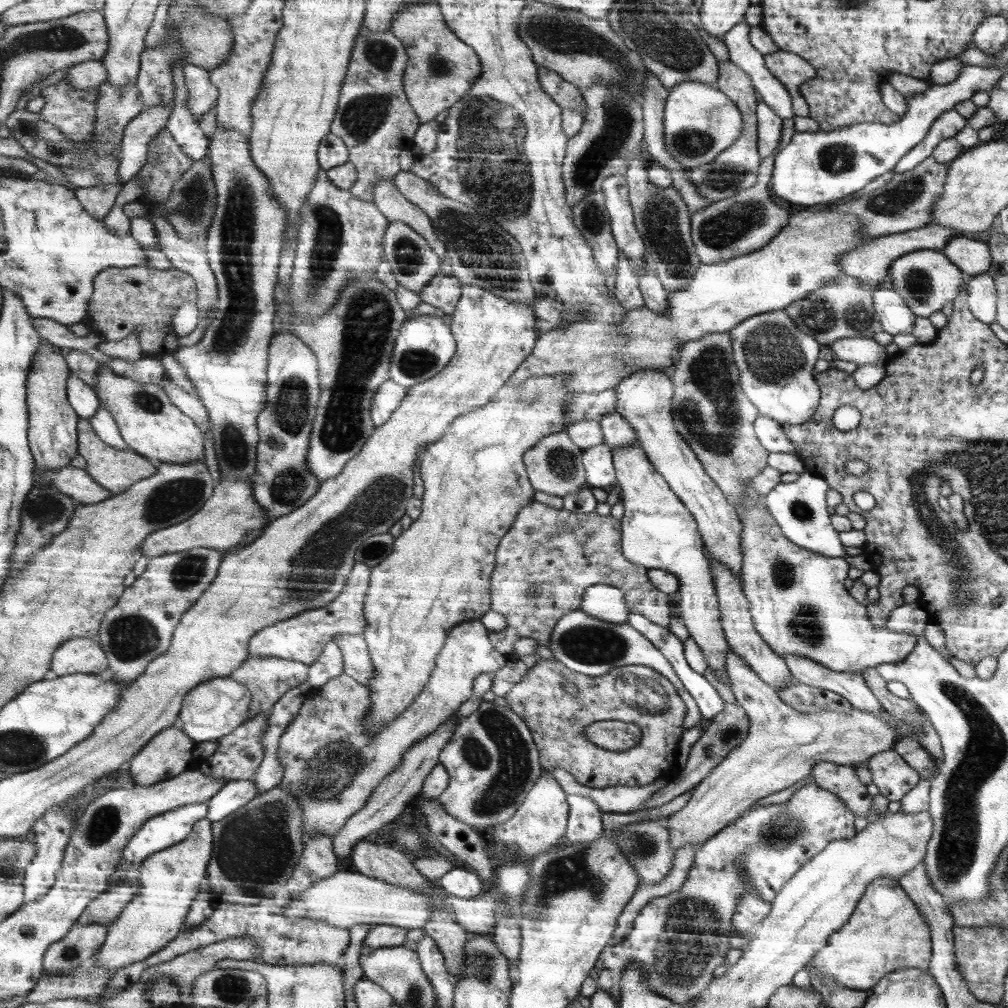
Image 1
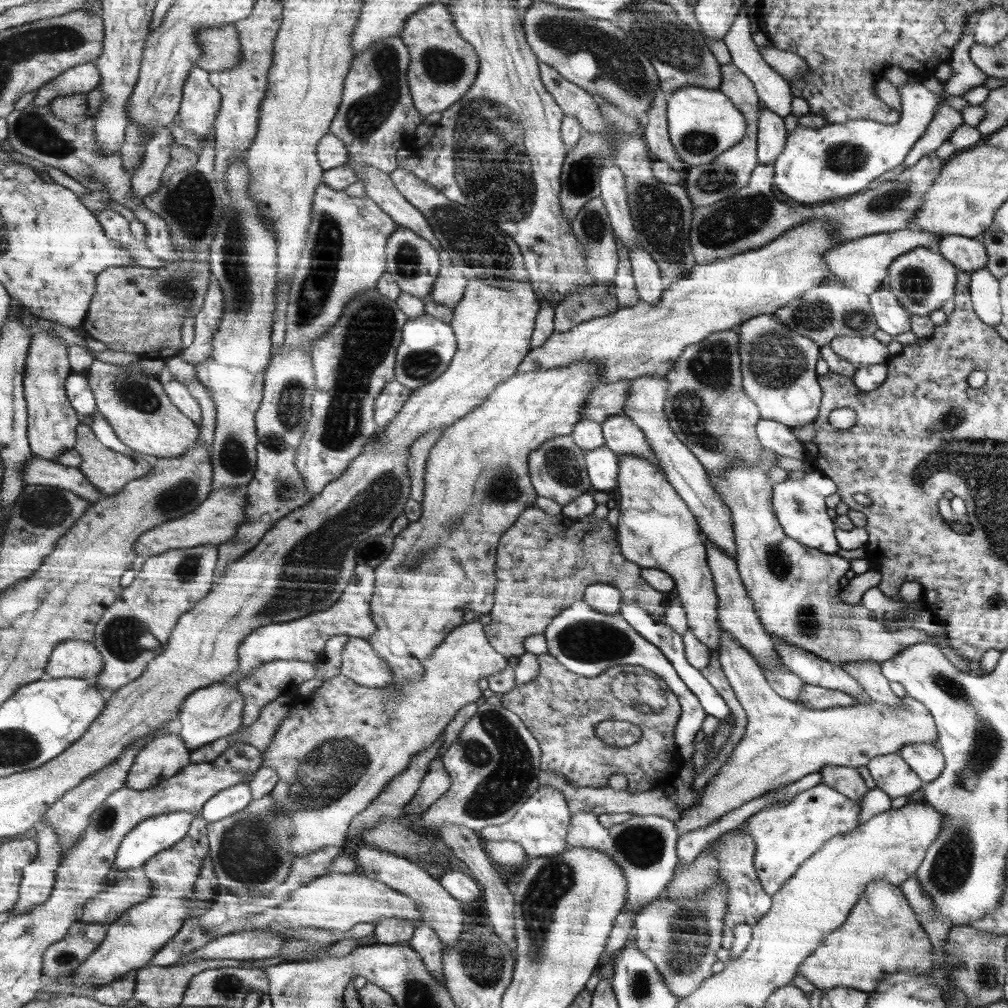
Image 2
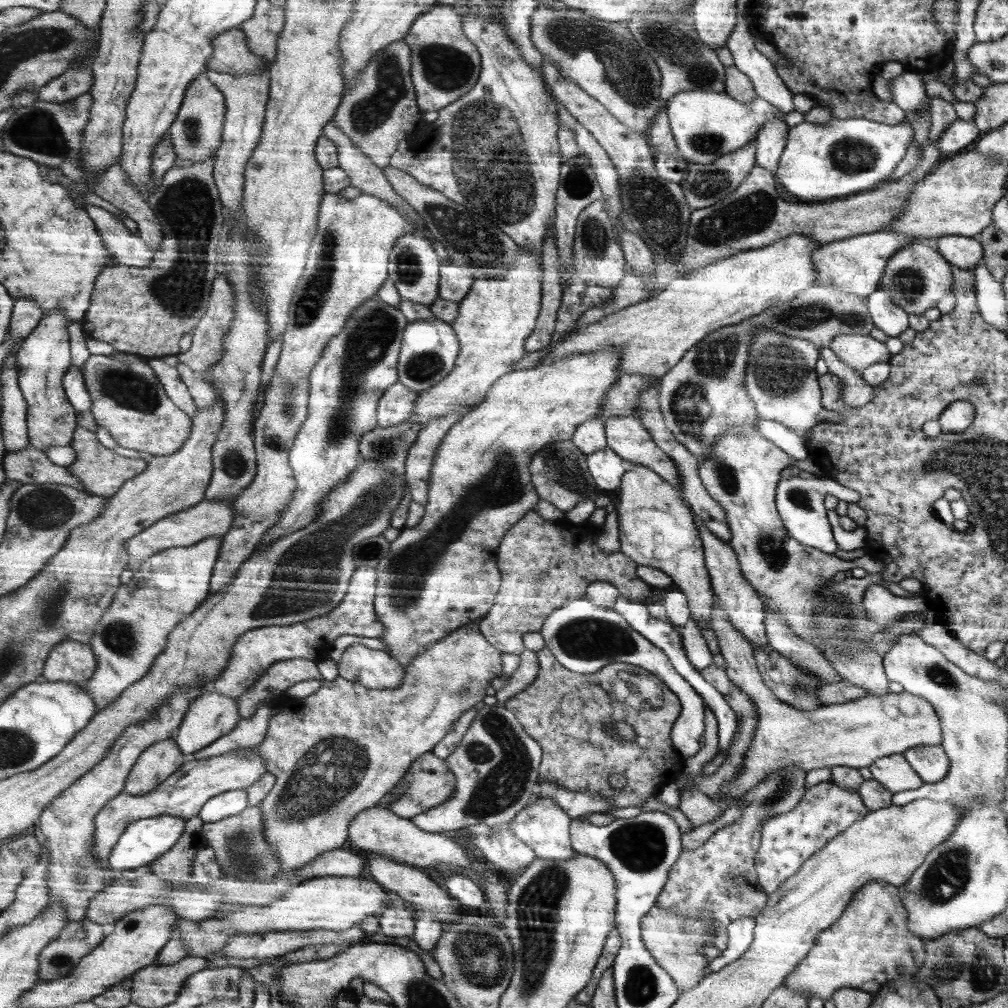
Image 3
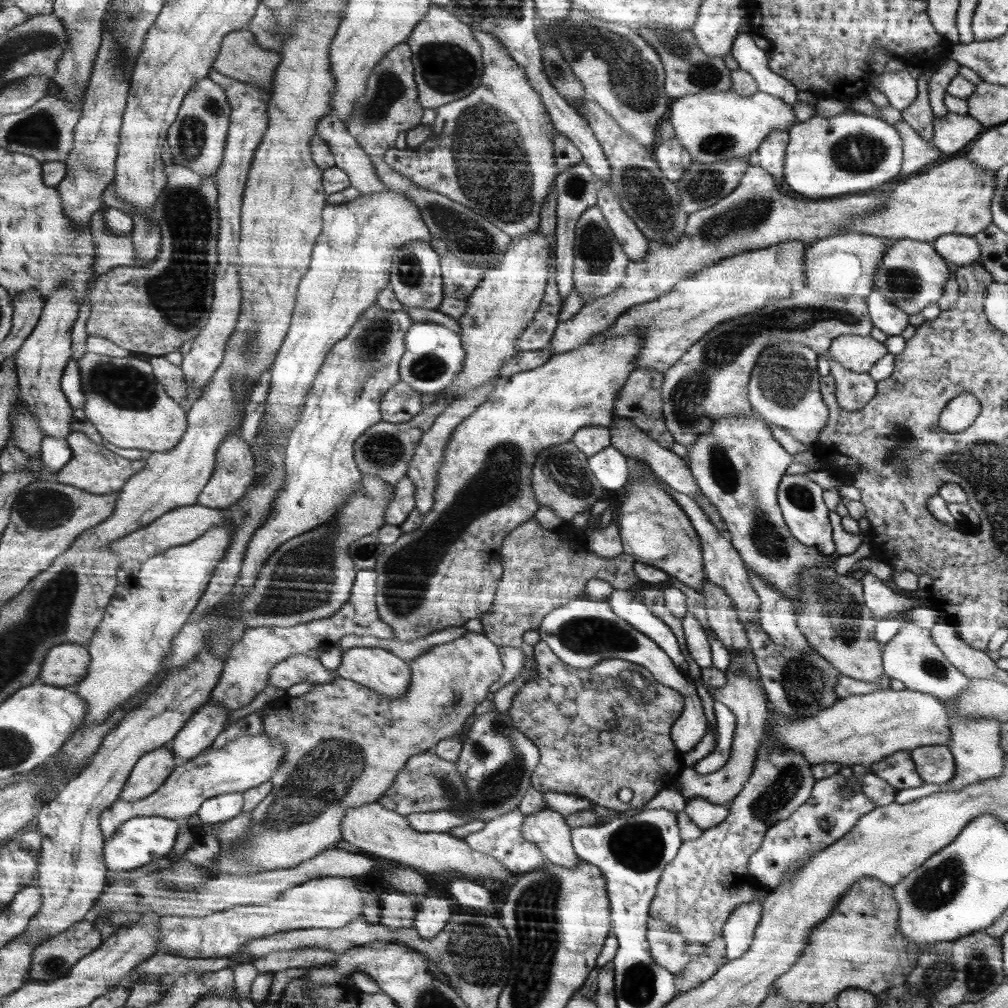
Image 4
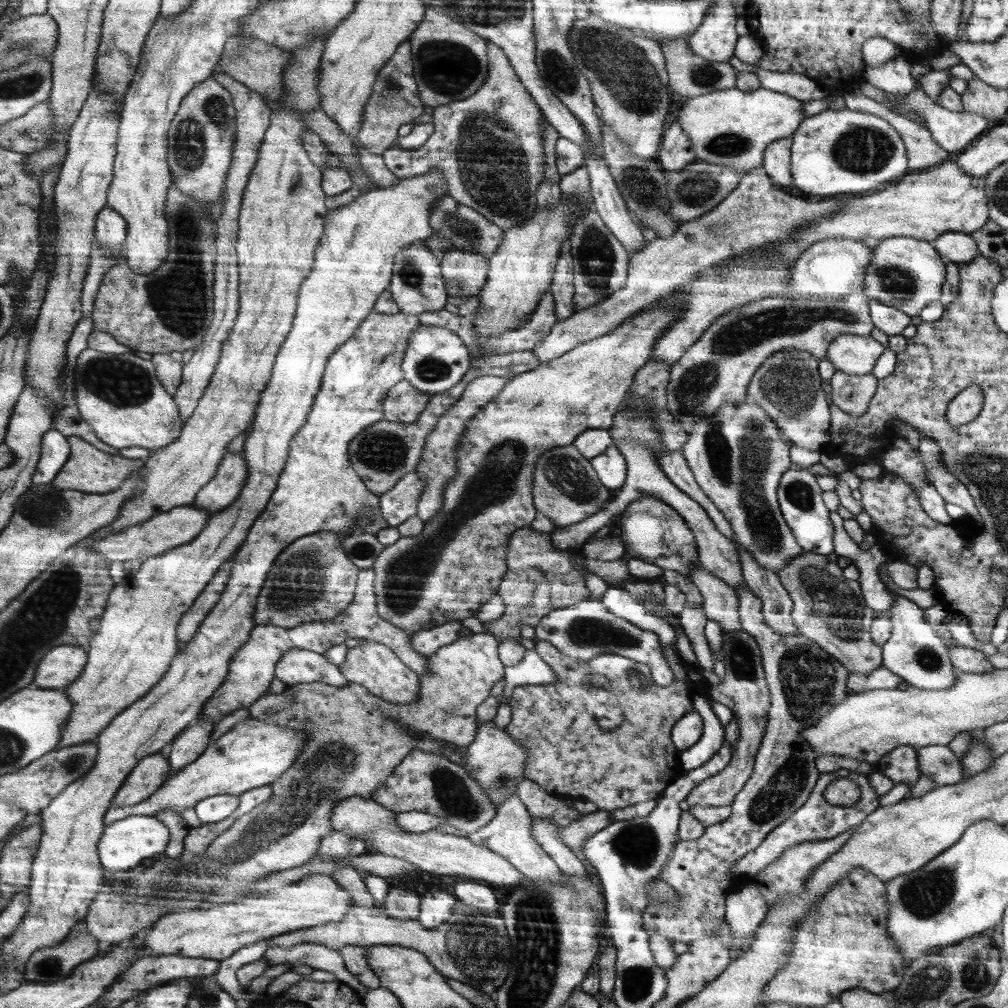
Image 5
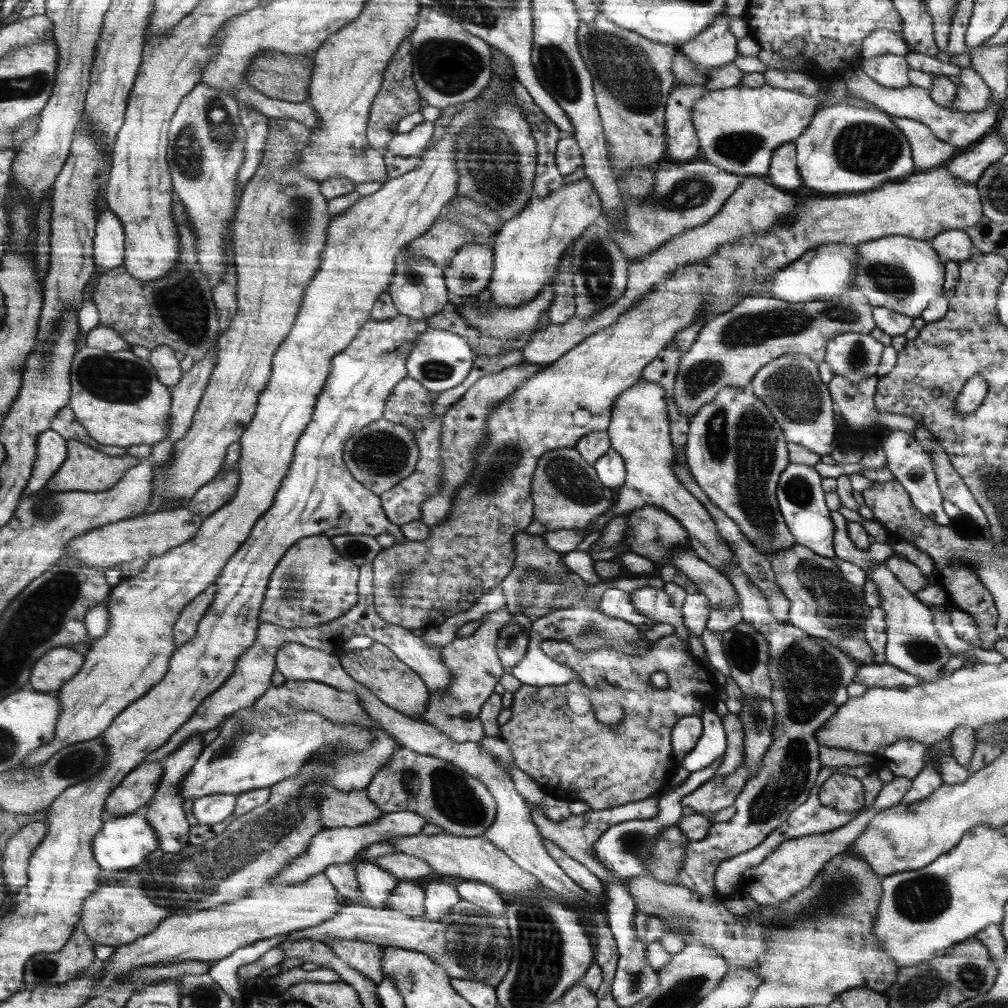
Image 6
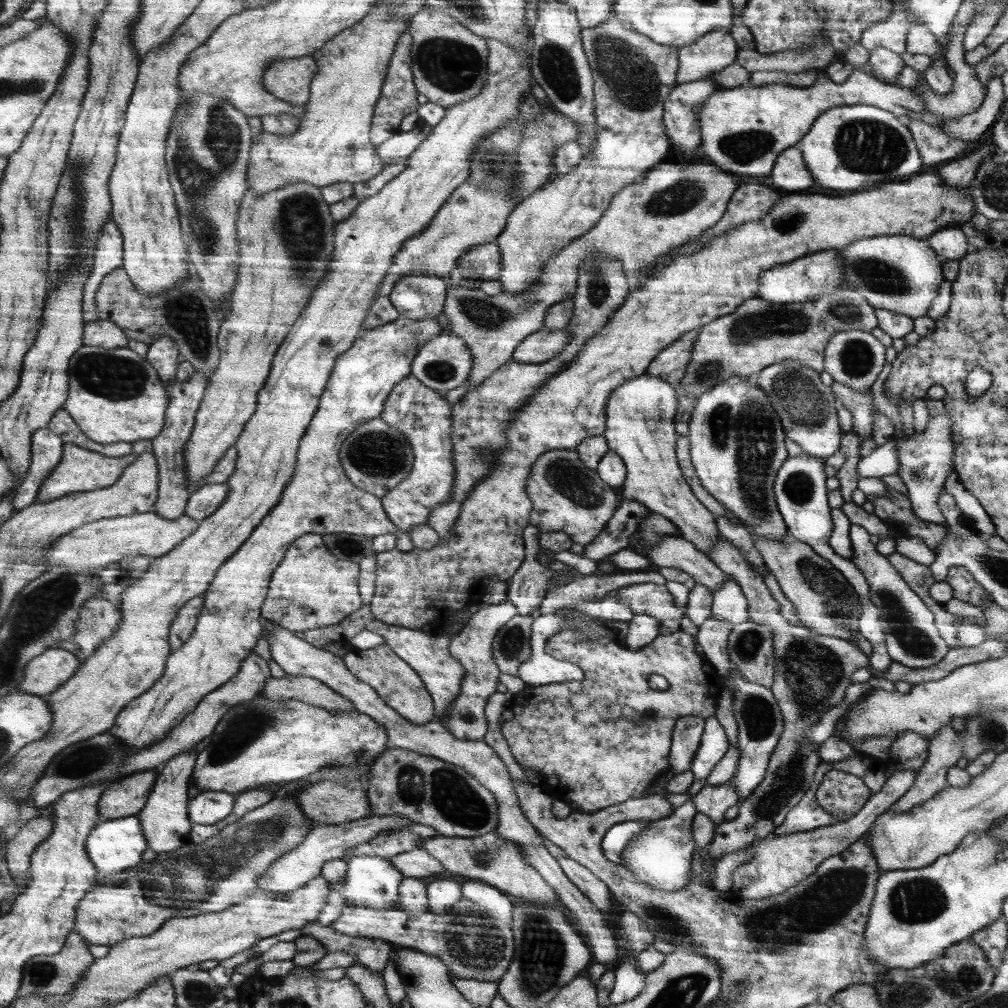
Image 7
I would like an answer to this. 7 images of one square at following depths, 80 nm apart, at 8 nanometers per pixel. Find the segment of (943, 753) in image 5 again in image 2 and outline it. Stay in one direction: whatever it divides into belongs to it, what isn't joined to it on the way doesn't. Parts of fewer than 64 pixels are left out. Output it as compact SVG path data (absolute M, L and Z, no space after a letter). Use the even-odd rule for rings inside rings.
M932 742L905 744L899 753L924 783L930 782L943 771L945 758Z

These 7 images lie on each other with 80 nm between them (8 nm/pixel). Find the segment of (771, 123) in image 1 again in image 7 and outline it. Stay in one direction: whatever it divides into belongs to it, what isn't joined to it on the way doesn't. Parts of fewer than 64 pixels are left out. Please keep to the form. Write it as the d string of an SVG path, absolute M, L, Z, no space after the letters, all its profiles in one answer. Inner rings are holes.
M798 146L787 148L778 156L770 175L776 187L789 193L800 192L815 185L815 177L811 176L803 151Z

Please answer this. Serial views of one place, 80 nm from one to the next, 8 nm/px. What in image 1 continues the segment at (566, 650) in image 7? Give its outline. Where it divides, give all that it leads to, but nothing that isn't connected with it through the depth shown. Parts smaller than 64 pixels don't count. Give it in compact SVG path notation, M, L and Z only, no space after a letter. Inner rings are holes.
M541 658L530 672L526 672L505 696L509 706L528 725L533 741L539 748L540 764L543 769L563 768L580 784L590 788L606 788L609 786L644 786L660 778L670 764L674 764L676 754L674 748L682 736L682 724L686 716L686 706L676 692L676 688L662 674L643 664L628 664L612 669L600 677L585 676L569 669L563 662L555 658ZM567 684L574 684L577 696L568 693ZM601 720L621 720L639 725L643 731L642 742L624 752L612 752L600 748L586 737L586 728Z

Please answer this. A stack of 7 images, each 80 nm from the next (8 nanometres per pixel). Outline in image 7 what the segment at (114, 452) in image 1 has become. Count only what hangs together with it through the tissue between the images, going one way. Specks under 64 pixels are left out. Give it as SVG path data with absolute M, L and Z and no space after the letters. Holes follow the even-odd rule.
M63 443L61 461L49 474L45 485L40 489L38 501L49 501L59 499L74 493L95 491L98 488L111 487L118 482L120 475L135 462L136 455L130 453L121 457L109 457L94 452L92 449L82 448L80 445Z

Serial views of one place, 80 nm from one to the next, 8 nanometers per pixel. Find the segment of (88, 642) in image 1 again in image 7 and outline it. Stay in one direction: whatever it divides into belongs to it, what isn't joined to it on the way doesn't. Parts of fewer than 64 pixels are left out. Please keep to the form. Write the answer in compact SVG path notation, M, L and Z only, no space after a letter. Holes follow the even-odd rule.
M60 647L49 648L42 656L32 660L24 673L21 690L45 697L63 687L79 669L75 653Z

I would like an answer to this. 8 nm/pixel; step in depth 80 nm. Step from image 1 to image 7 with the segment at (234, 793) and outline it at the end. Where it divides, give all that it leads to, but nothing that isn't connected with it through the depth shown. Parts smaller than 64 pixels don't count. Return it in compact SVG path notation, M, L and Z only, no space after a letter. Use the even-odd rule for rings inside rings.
M209 790L198 793L187 810L190 820L196 825L211 825L227 819L234 810L235 797L233 793L224 791Z

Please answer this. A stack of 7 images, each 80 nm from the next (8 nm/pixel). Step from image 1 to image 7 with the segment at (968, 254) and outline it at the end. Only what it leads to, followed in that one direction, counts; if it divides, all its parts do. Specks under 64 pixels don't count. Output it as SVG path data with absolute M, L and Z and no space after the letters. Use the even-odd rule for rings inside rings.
M959 226L940 229L929 236L926 241L938 253L939 259L944 262L962 259L971 249L967 235L960 230Z

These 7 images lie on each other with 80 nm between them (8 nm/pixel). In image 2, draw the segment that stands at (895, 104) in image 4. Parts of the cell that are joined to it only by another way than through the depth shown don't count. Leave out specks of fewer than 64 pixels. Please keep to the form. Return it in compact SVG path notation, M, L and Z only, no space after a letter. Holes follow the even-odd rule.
M908 76L908 83L898 92L902 110L897 124L857 119L844 124L826 124L818 129L797 127L773 164L778 190L805 205L827 203L856 195L881 174L903 164L908 152L932 123L936 107L945 100L926 89L923 78L917 76Z

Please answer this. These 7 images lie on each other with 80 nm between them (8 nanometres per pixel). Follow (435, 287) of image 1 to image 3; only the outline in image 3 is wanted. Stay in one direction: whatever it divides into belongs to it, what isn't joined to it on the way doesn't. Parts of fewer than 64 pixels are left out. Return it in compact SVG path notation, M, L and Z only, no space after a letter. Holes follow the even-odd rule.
M448 259L442 261L442 271L440 271L439 297L442 300L452 300L460 302L468 294L478 276L474 269L467 265L456 264Z

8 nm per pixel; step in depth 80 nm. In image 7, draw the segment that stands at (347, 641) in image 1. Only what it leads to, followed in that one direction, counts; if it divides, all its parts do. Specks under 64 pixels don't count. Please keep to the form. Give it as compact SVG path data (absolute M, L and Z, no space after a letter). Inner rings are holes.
M386 643L366 650L351 649L343 657L343 661L350 673L372 687L378 696L394 710L395 714L401 714L415 725L436 720L433 698L424 688L425 685L420 676L407 662L394 654L394 651Z

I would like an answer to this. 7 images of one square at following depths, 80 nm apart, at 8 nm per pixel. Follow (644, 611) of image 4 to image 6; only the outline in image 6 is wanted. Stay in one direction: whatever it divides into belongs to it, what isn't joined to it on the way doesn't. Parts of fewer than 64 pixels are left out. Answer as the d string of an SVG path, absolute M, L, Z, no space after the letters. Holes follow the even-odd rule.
M612 588L612 590L606 590L601 597L598 608L604 616L626 620L636 626L646 625L646 620L650 623L650 618L646 618L634 608L632 602L630 602L631 596L629 593Z

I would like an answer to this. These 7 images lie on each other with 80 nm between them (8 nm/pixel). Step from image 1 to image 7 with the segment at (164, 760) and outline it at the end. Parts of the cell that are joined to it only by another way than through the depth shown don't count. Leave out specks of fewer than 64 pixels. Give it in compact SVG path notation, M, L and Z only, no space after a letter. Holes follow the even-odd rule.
M155 769L138 771L118 782L112 782L99 800L101 821L118 820L138 815L155 788Z

